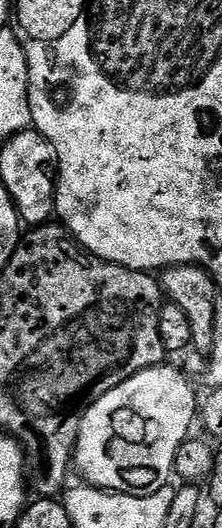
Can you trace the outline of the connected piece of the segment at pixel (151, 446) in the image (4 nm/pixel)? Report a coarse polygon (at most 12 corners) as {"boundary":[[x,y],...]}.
{"boundary":[[171,363],[90,404],[73,468],[152,495],[200,401]]}

